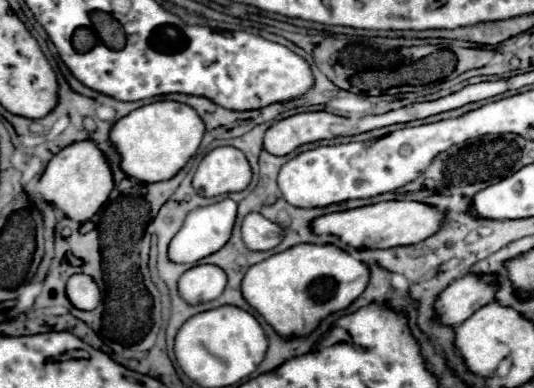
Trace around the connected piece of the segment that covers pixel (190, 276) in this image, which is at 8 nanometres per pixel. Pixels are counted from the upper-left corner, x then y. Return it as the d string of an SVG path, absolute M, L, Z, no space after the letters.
M197 264L179 278L179 292L185 302L199 304L221 296L225 284L227 276L221 268L211 264Z

